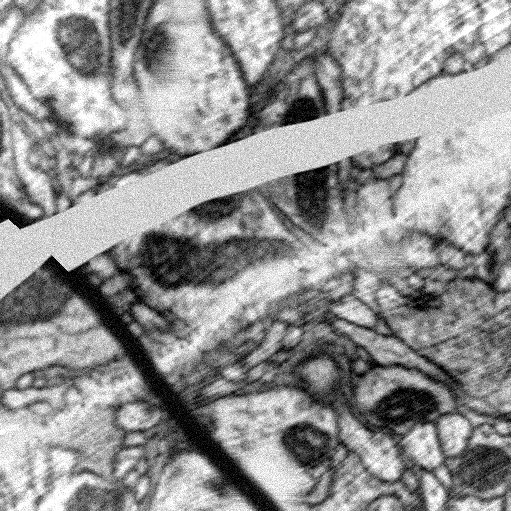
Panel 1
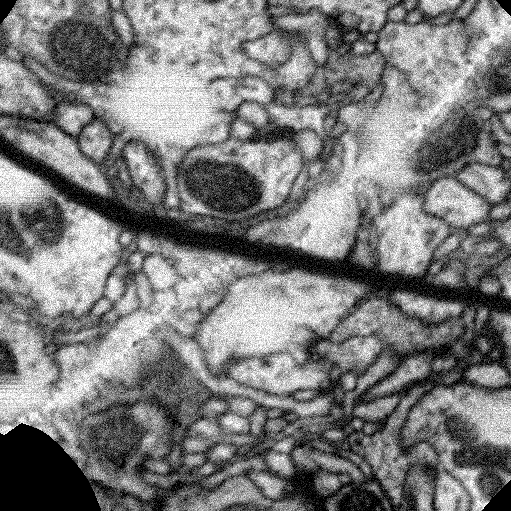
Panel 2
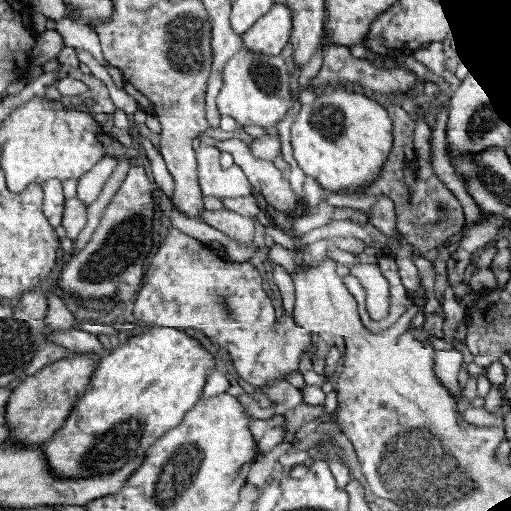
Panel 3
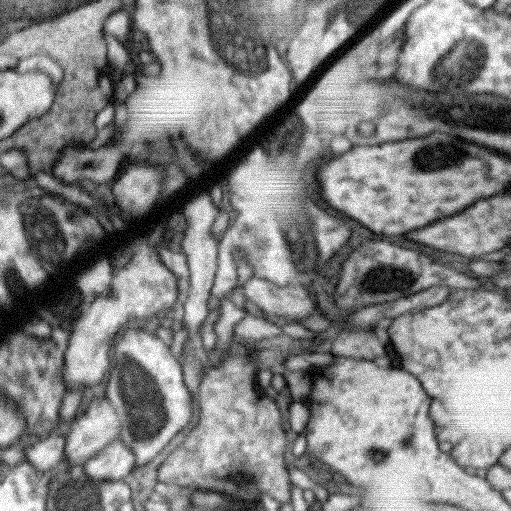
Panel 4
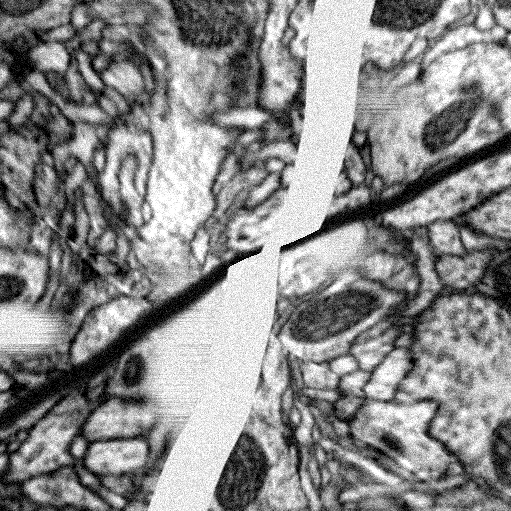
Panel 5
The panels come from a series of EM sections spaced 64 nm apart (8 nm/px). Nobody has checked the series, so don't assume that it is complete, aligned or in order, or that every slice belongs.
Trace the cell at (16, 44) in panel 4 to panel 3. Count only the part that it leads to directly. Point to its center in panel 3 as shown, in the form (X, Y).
(508, 336)

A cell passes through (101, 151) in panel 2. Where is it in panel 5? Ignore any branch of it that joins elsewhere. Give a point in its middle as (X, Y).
(445, 236)

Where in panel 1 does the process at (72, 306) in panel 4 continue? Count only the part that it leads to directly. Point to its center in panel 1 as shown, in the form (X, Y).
(280, 440)

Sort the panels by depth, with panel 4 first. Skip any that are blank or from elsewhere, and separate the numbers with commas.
4, 1, 3, 5, 2

